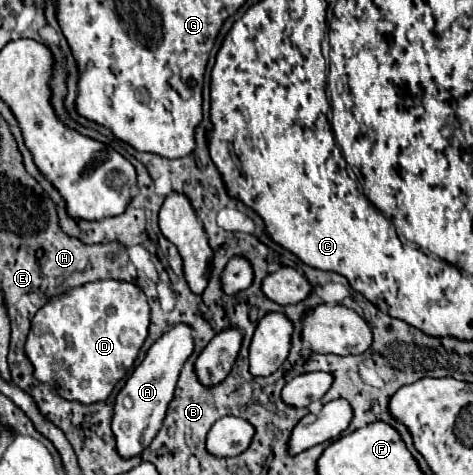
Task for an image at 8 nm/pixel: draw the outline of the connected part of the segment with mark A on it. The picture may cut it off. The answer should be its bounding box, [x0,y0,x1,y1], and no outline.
[111,323,193,457]

